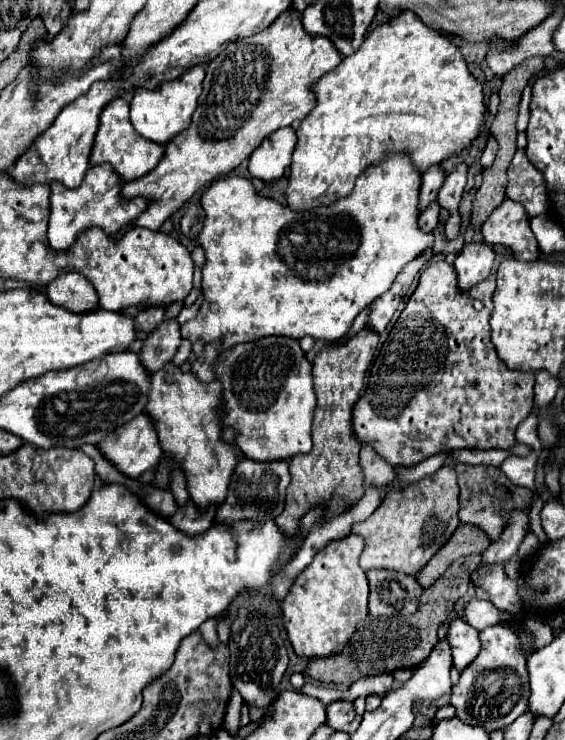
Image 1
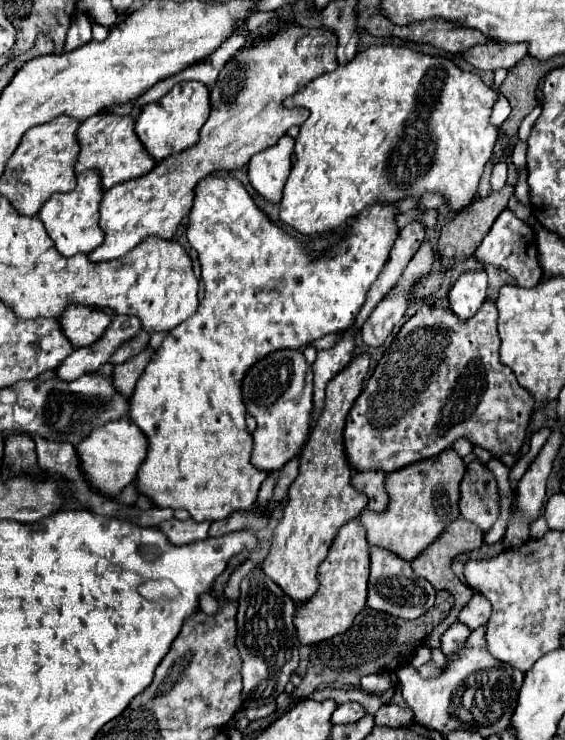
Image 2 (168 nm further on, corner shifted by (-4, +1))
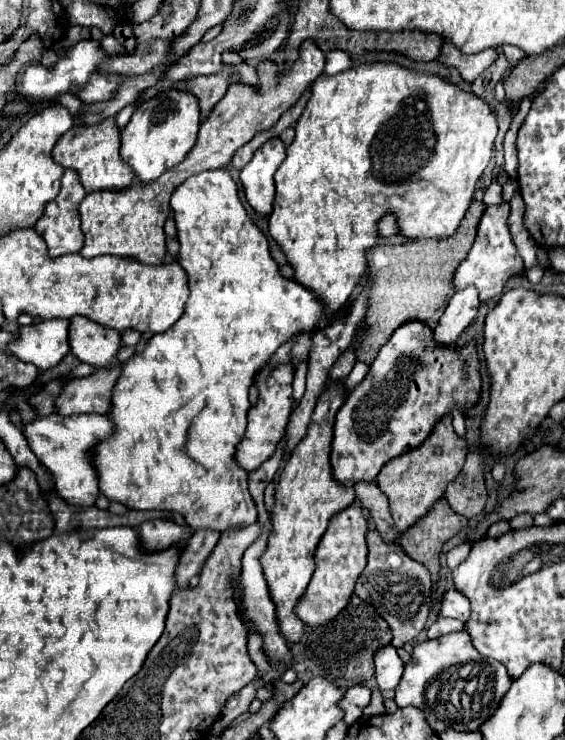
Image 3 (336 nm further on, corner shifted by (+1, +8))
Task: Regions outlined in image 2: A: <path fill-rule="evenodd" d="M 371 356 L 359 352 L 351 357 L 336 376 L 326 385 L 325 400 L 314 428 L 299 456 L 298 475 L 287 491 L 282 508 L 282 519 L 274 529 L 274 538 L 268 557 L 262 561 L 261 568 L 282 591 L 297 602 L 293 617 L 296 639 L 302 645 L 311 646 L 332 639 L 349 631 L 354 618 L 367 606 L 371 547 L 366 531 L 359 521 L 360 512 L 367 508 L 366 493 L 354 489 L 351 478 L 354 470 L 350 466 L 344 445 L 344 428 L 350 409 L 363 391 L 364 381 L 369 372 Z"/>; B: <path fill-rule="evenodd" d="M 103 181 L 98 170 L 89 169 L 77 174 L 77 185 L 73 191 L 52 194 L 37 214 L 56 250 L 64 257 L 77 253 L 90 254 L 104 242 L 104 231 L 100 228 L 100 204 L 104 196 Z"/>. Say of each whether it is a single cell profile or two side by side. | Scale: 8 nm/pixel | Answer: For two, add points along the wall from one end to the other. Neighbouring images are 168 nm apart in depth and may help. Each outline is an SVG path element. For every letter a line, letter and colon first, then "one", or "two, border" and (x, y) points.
A: two, border (358, 518), (348, 520), (337, 531), (316, 569), (316, 590), (297, 604)
B: one

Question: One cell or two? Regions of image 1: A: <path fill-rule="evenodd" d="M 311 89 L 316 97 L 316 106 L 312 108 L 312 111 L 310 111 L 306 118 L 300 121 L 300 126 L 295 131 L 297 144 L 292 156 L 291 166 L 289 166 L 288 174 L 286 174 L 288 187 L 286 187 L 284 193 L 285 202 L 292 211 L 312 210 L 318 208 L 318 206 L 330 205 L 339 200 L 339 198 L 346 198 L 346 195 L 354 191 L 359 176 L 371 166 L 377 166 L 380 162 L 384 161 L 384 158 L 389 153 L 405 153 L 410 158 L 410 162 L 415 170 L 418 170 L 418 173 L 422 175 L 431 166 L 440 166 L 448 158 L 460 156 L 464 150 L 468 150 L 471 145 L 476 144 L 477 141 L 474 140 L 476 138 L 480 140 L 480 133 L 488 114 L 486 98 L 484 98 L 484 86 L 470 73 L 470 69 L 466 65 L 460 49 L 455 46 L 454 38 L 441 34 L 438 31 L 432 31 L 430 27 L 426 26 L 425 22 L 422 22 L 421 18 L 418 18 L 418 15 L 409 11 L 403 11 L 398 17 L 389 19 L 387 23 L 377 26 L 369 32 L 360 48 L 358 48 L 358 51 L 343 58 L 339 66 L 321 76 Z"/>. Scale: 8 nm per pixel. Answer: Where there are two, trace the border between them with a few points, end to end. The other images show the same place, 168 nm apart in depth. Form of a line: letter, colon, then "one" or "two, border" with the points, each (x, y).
A: one

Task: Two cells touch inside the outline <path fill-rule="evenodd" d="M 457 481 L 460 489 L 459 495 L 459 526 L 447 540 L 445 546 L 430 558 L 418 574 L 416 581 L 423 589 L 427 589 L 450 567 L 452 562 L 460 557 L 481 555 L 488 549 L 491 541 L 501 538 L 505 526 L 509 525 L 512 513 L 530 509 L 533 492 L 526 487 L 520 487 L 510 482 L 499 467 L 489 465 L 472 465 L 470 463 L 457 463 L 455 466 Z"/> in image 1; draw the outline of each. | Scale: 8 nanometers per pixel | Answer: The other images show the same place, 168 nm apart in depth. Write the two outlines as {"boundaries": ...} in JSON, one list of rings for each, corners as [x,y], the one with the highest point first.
{"boundaries":[[[[457,463],[455,473],[460,489],[457,514],[459,523],[478,526],[491,541],[501,538],[512,513],[530,509],[533,504],[533,492],[526,487],[514,485],[499,467]]],[[[459,523],[458,528],[452,533],[445,546],[438,550],[434,557],[430,558],[418,574],[416,581],[423,589],[427,589],[450,567],[452,562],[460,557],[469,555],[481,555],[488,549],[491,540],[478,526]]]]}

